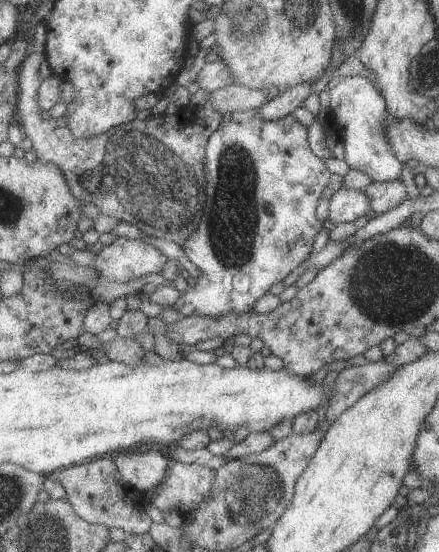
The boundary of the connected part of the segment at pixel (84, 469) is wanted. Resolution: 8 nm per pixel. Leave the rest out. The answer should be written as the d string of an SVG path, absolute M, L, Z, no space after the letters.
M111 456L82 461L80 464L55 470L47 477L63 485L66 500L81 519L92 524L103 524L108 528L119 527L126 535L150 531L153 521L146 514L147 501L144 495L121 477Z

